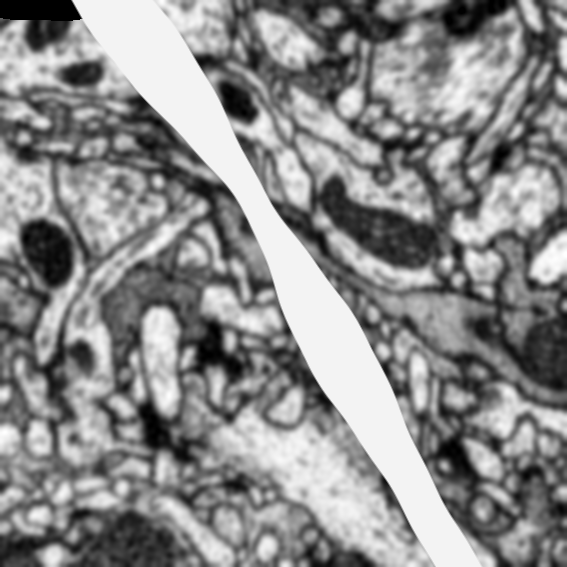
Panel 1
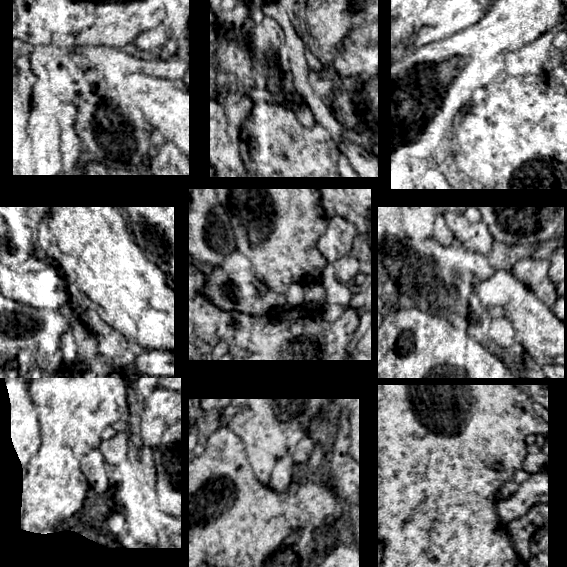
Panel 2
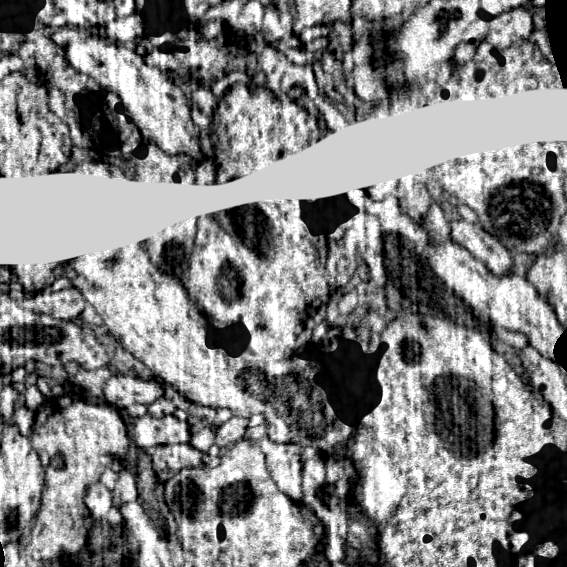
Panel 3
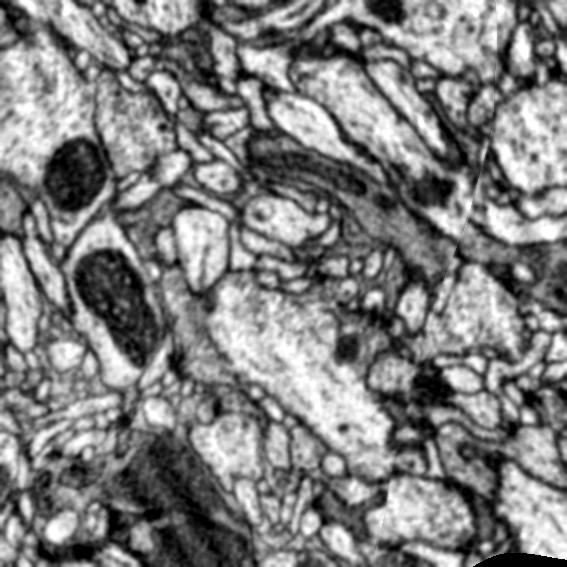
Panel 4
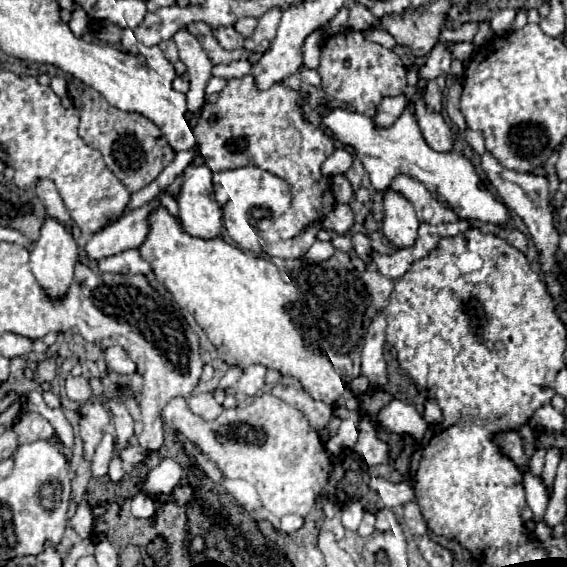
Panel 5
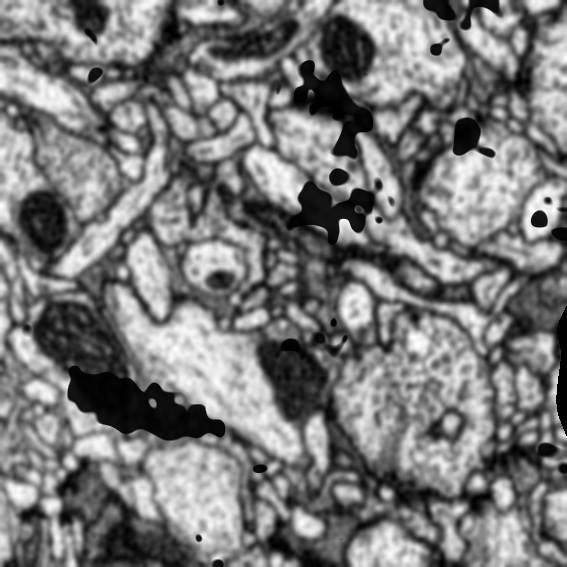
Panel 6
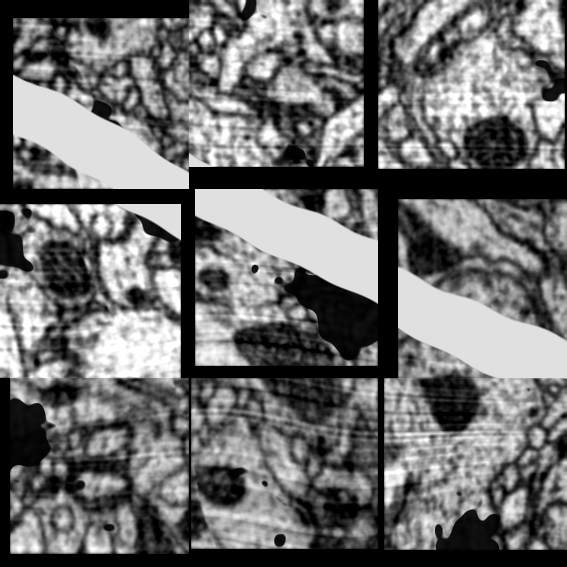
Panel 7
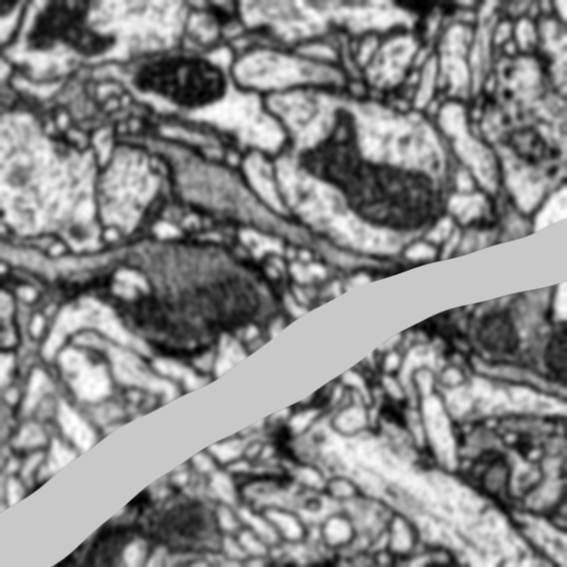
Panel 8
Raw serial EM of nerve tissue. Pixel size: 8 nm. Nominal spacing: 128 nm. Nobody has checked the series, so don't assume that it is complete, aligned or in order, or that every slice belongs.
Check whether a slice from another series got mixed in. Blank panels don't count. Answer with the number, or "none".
none

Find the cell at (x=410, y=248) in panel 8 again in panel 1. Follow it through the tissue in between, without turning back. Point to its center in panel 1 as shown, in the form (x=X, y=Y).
(x=458, y=282)

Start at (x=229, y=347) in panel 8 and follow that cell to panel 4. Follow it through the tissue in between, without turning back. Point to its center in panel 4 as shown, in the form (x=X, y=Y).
(x=202, y=232)

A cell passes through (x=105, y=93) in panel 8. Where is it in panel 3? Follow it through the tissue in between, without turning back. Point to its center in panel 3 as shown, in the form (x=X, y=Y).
(x=124, y=30)

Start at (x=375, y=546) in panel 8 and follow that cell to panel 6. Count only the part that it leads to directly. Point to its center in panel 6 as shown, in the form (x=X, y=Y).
(x=317, y=439)

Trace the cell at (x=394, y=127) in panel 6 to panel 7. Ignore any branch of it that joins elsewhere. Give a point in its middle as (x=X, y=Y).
(x=347, y=41)

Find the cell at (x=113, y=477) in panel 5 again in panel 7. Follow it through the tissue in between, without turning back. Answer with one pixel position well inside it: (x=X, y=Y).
(x=97, y=546)

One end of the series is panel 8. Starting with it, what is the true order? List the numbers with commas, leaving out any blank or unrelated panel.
8, 1, 4, 6, 5, 7, 3, 2

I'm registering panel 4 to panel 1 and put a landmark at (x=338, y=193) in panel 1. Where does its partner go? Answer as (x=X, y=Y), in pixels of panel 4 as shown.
(x=354, y=122)

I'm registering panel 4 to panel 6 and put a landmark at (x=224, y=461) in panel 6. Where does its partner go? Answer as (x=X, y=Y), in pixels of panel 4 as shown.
(x=249, y=411)

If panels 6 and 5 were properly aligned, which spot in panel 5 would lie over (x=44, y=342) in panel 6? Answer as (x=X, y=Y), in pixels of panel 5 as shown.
(x=108, y=316)

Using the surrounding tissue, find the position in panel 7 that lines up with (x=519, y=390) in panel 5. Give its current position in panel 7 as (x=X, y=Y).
(x=487, y=444)

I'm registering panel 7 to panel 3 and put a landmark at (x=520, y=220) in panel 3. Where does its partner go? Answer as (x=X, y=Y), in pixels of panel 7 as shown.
(x=505, y=152)

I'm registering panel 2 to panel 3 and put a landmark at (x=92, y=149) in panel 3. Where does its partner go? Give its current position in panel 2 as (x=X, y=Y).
(x=110, y=168)

